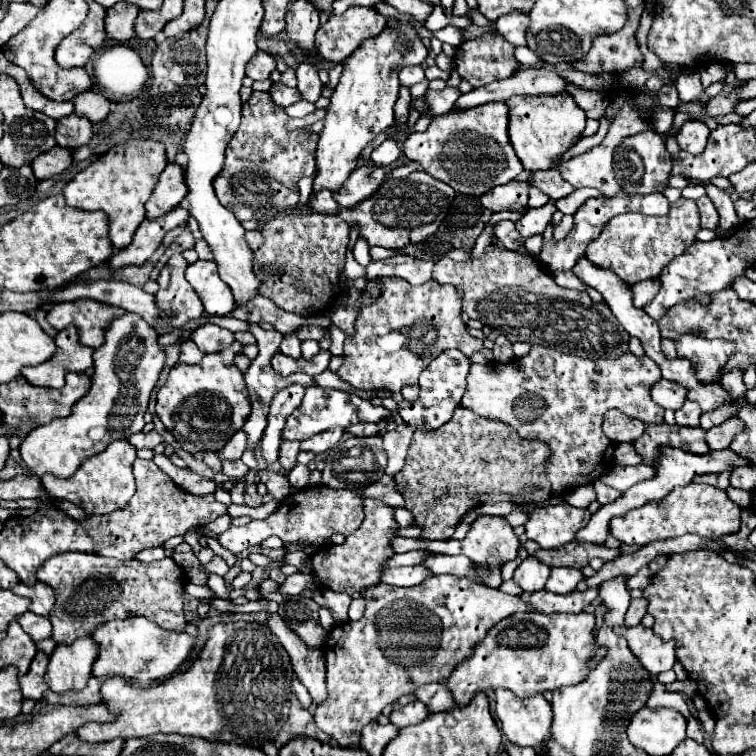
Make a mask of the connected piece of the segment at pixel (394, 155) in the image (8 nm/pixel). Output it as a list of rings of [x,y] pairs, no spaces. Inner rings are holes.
[[[388,137],[371,153],[370,159],[375,165],[388,166],[399,158],[401,151],[399,143],[393,137]]]

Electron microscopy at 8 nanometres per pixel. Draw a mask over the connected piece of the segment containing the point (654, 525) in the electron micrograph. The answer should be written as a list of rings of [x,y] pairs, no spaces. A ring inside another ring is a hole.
[[[684,485],[676,487],[660,501],[648,501],[638,509],[628,511],[624,517],[614,517],[610,521],[610,535],[626,545],[646,545],[650,541],[678,537],[684,533],[696,533],[700,537],[722,537],[736,533],[740,529],[740,507],[732,503],[726,491],[720,491],[710,485]]]

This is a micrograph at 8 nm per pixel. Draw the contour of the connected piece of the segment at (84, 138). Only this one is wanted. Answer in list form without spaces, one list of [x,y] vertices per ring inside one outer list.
[[[68,115],[58,119],[56,127],[56,143],[66,149],[76,149],[84,143],[88,143],[92,137],[92,123],[84,117]]]

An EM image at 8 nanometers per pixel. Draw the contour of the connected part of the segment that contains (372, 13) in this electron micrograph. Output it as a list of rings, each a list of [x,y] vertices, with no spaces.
[[[352,5],[342,15],[330,17],[316,31],[318,57],[330,63],[342,63],[350,57],[366,39],[376,37],[384,31],[386,17],[374,7]]]

